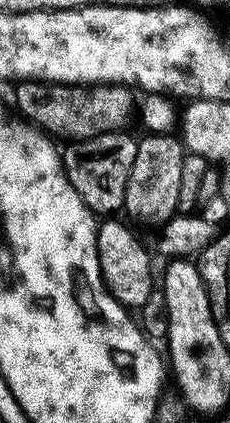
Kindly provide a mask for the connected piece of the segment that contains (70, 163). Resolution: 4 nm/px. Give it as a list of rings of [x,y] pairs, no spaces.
[[[125,130],[109,131],[91,139],[71,142],[67,146],[70,148],[61,152],[62,166],[68,181],[74,186],[76,193],[80,193],[84,205],[88,205],[91,211],[102,217],[113,216],[126,205],[128,173],[132,173],[138,148],[138,139],[126,134]]]

